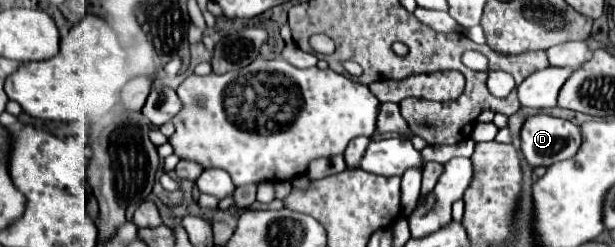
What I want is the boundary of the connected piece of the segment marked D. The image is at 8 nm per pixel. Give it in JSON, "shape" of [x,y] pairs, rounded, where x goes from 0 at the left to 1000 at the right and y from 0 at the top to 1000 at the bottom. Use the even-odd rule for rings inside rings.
{"shape":[[[886,457],[860,474],[847,522],[847,611],[857,644],[857,660],[867,676],[876,676],[876,668],[893,676],[906,652],[928,644],[941,611],[945,571],[948,571],[945,522],[935,498],[928,498],[922,482],[906,482],[906,474],[886,466]]]}

